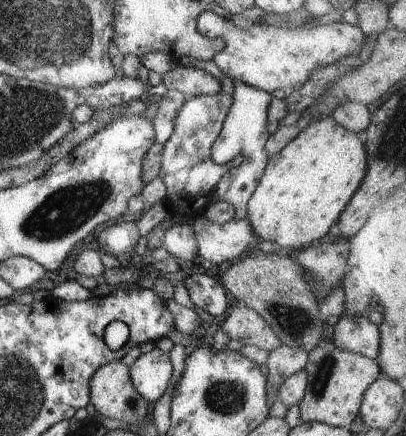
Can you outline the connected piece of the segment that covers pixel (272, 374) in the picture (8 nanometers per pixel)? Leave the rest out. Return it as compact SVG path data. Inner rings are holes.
M281 345L269 353L267 359L267 390L266 401L271 408L273 403L278 400L278 389L286 378L292 374L305 369L308 361L308 352L304 348L287 348Z

